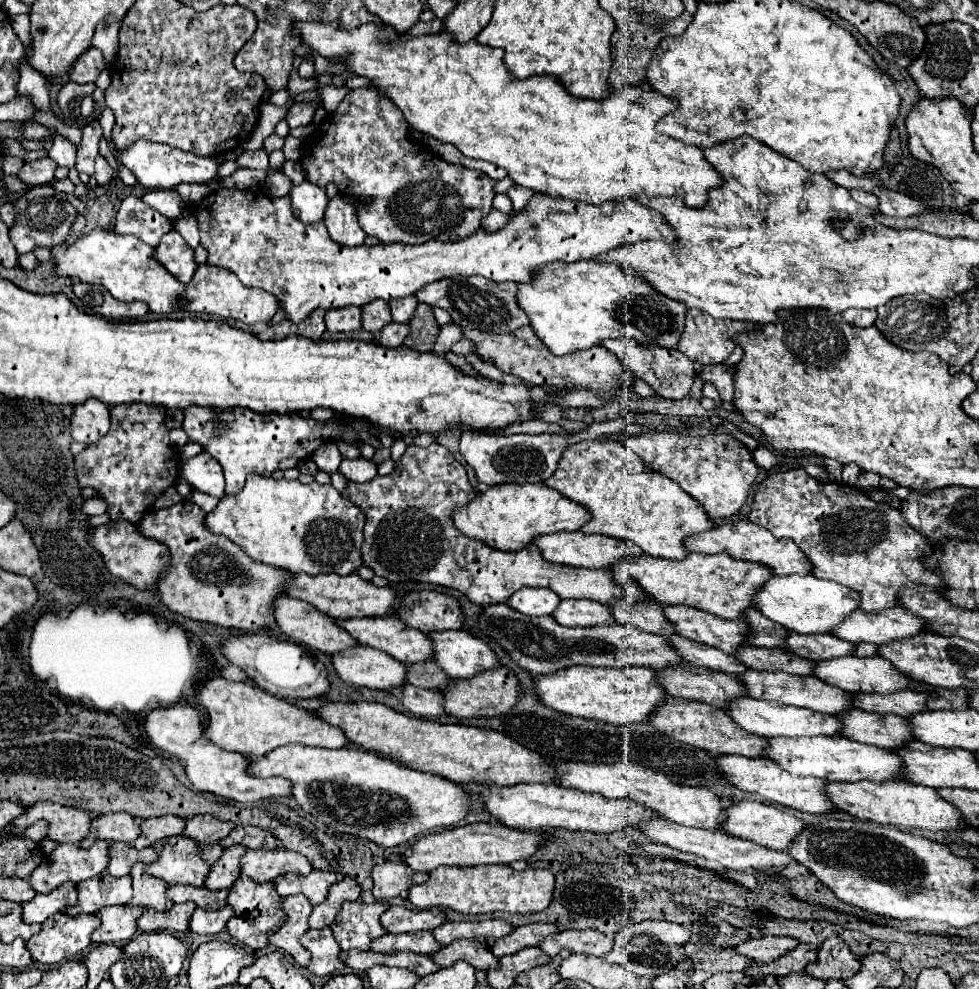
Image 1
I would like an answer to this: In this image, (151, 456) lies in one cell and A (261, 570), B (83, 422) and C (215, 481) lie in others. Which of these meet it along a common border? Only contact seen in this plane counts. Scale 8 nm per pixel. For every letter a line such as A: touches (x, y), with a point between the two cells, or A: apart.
A: touches (144, 515)
B: touches (107, 432)
C: touches (178, 467)

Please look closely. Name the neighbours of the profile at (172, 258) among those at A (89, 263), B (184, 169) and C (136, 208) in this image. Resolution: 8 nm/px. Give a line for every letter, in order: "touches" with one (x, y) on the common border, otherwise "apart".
A: touches (166, 269)
B: apart
C: touches (161, 237)

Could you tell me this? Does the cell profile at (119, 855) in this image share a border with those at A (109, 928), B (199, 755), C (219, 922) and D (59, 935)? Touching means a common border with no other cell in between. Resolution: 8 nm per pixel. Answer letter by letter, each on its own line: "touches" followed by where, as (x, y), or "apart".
A: apart
B: apart
C: apart
D: apart

